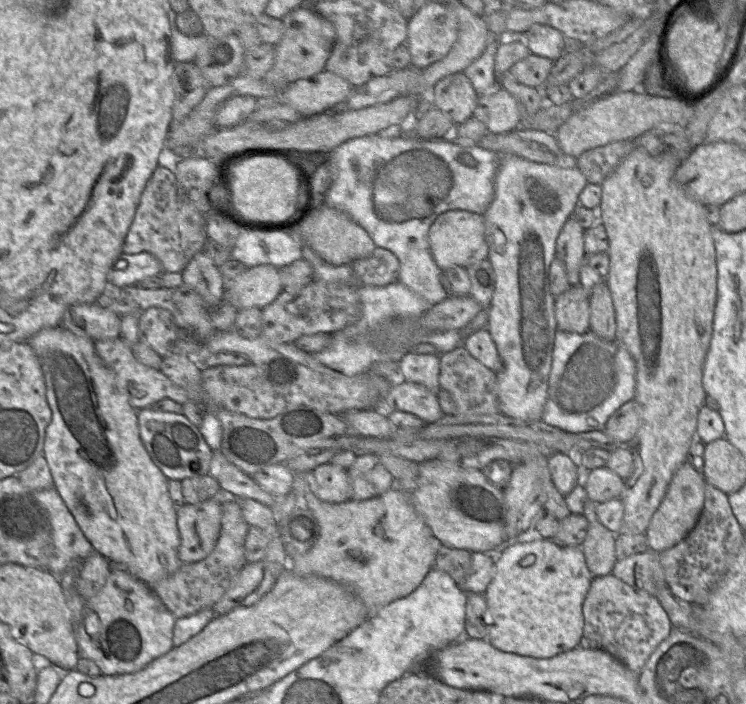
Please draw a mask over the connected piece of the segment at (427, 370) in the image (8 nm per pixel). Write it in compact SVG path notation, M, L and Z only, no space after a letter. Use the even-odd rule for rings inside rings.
M406 352L398 363L400 380L423 385L438 394L440 355Z

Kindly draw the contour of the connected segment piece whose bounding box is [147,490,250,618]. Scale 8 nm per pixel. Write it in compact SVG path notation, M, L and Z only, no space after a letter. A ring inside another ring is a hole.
M220 490L214 498L221 501L222 518L220 535L211 553L203 560L182 564L173 574L147 584L175 618L214 608L247 563L244 541L250 526L243 517L237 498L223 490Z

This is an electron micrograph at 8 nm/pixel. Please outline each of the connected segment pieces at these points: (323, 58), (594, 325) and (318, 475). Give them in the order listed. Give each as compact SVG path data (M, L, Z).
M297 7L281 20L284 24L284 33L275 45L274 65L263 78L278 91L284 90L297 80L309 78L323 71L336 39L334 25L314 9Z
M604 278L590 294L590 331L603 340L616 340L615 309Z
M331 462L312 470L316 481L316 496L328 503L342 503L352 498L352 486L347 469Z

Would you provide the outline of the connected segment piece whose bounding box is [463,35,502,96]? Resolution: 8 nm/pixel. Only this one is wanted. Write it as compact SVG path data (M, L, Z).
M491 35L491 41L484 52L463 71L471 81L478 96L490 95L502 88L494 68L498 46L498 40Z

